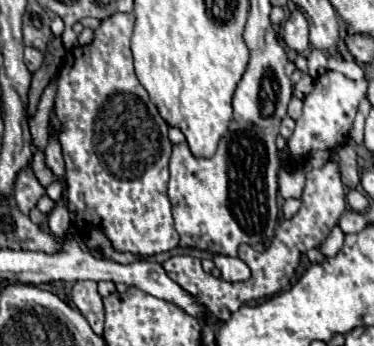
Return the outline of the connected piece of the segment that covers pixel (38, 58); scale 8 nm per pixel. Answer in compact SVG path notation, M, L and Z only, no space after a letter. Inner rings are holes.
M25 48L25 64L27 64L29 72L39 70L39 66L43 64L43 54L35 48Z

